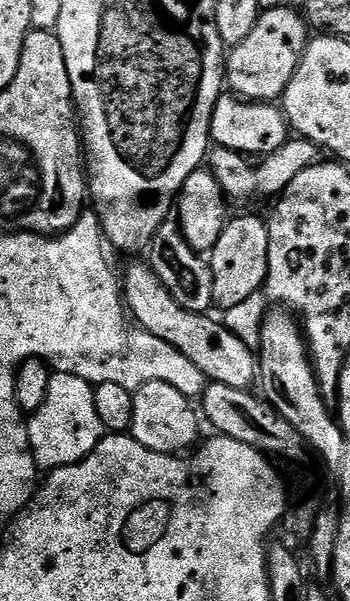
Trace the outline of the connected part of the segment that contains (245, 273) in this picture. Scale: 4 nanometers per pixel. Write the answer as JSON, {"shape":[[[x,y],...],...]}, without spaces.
{"shape":[[[244,214],[241,218],[229,217],[224,225],[218,244],[210,252],[210,263],[213,270],[213,300],[221,311],[234,308],[234,304],[242,304],[242,300],[250,300],[250,296],[261,293],[268,275],[268,223],[262,217]]]}

